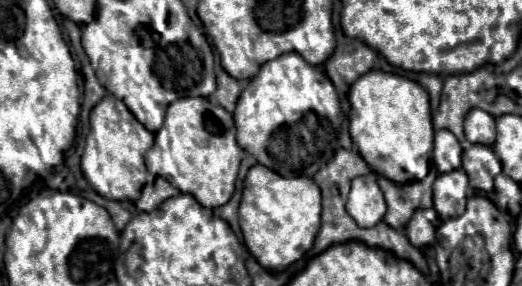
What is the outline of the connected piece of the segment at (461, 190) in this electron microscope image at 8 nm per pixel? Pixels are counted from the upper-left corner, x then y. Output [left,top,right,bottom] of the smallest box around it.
[434,169,468,221]

